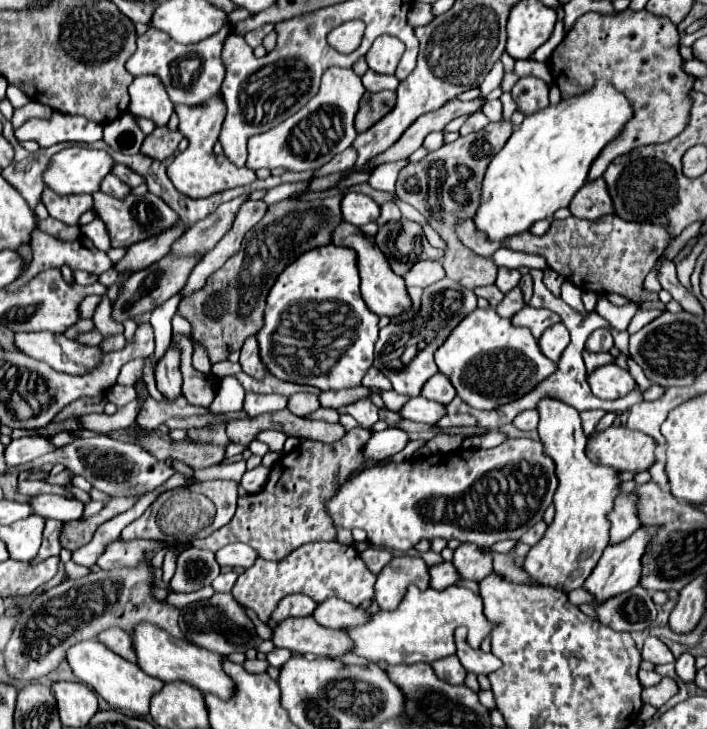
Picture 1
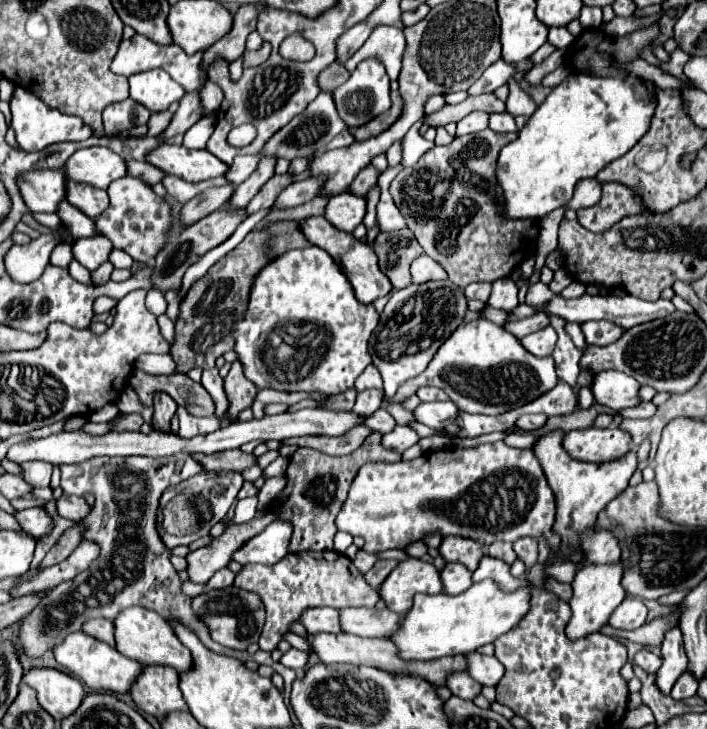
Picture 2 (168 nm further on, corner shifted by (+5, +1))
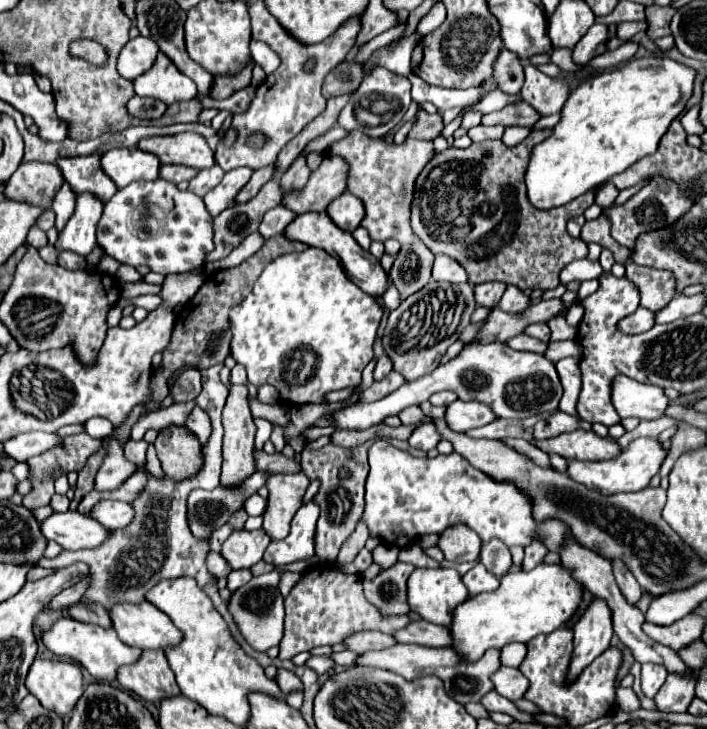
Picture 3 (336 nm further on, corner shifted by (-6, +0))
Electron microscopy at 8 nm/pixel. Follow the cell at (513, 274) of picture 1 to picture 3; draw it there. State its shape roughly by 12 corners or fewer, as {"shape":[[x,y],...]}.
{"shape":[[507,285],[501,311],[519,313],[529,307],[529,297],[515,285]]}

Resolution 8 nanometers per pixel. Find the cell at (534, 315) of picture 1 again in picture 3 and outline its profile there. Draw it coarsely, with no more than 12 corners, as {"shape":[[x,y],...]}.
{"shape":[[535,323],[525,329],[531,337],[549,341],[547,323]]}

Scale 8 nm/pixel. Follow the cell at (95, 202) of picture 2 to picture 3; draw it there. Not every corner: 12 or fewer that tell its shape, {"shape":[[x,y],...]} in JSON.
{"shape":[[99,155],[61,157],[57,165],[75,195],[117,193]]}

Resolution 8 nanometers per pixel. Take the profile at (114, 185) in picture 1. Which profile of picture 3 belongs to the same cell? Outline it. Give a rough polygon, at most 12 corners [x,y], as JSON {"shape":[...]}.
{"shape":[[163,179],[105,203],[97,243],[127,265],[185,273],[213,249],[203,199]]}

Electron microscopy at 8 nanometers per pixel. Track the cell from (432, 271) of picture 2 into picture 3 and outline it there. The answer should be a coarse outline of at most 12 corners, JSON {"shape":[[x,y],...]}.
{"shape":[[437,255],[433,279],[465,283],[465,269],[447,255]]}

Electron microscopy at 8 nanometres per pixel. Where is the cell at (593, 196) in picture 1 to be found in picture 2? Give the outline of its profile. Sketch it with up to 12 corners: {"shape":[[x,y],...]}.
{"shape":[[602,186],[596,206],[582,208],[578,222],[602,234],[648,206],[632,188]]}

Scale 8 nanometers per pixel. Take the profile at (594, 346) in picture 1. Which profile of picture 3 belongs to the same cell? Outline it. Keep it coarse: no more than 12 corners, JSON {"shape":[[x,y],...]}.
{"shape":[[637,307],[623,317],[617,329],[635,335],[655,325],[653,311]]}

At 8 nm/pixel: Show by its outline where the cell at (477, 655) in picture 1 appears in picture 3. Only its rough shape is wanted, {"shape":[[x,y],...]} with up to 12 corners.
{"shape":[[501,665],[491,681],[509,701],[521,699],[529,687],[527,677]]}

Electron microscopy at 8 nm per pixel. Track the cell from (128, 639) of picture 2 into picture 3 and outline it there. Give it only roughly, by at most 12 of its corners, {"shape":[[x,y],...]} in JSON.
{"shape":[[149,601],[111,609],[129,647],[167,649],[181,633]]}

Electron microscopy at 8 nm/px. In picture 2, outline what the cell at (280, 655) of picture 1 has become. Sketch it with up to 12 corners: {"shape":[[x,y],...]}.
{"shape":[[292,648],[280,664],[292,670],[304,670],[308,652]]}

